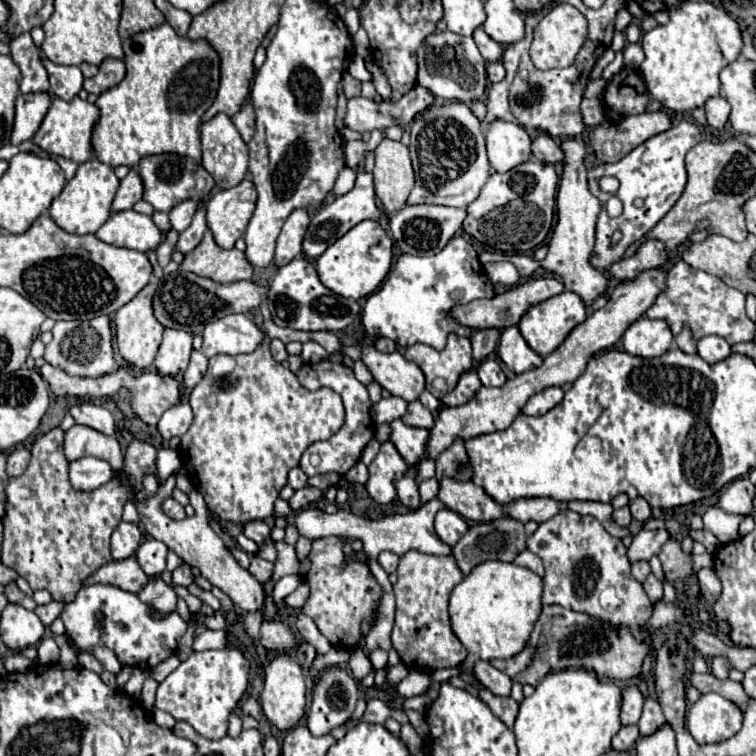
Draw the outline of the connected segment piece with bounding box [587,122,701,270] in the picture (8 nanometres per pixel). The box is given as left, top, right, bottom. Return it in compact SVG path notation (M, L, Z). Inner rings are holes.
M681 122L679 126L673 126L671 130L665 130L657 136L649 138L647 142L637 146L633 152L629 152L619 162L599 164L599 166L593 166L589 170L589 174L587 174L589 176L589 190L593 196L597 196L603 202L605 198L603 198L603 192L599 188L599 180L601 180L601 176L615 176L621 182L617 196L623 202L623 214L617 218L609 218L605 212L605 202L601 204L603 210L597 218L595 248L591 254L591 264L597 270L605 270L605 268L609 268L609 264L619 260L625 254L625 250L633 242L641 240L678 201L683 193L683 188L685 188L685 180L687 180L683 158L685 158L687 150L693 148L699 140L701 140L699 126L693 122ZM615 230L619 230L623 236L617 244L611 244L611 236Z

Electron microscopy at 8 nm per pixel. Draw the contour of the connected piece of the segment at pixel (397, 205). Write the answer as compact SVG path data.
M385 136L375 148L373 182L377 198L385 206L387 214L399 212L405 206L405 200L415 184L409 148Z

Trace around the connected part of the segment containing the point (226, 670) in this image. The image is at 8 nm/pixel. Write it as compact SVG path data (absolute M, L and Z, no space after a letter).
M239 648L195 652L179 664L157 688L159 710L169 712L175 720L189 722L201 736L221 740L229 728L229 716L249 686L249 660Z

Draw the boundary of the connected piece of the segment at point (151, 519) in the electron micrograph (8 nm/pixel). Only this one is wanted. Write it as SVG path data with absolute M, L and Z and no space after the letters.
M171 474L167 478L167 482L163 486L159 486L159 492L151 500L147 500L143 504L137 504L137 510L139 510L139 518L141 518L143 528L153 538L165 542L183 562L187 562L189 566L197 566L201 570L201 574L213 586L217 586L219 590L223 590L239 608L243 608L243 610L263 610L265 608L265 604L263 604L265 602L265 590L263 590L263 586L245 568L241 568L235 562L235 558L229 554L227 546L213 532L213 528L209 526L209 510L203 496L197 490L195 490L194 497L190 501L191 505L196 505L196 512L191 518L185 518L185 520L177 522L177 520L171 520L169 516L163 514L161 502L171 496L171 490L175 488L175 476L177 474Z

